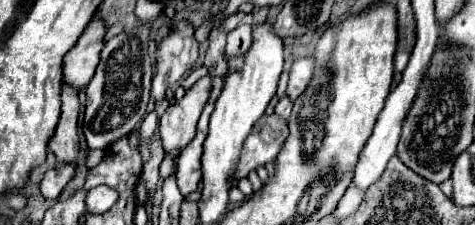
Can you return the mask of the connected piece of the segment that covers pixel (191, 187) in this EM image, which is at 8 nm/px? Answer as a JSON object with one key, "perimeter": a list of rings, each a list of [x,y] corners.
{"perimeter":[[[218,76],[214,78],[212,82],[212,96],[200,116],[200,122],[198,122],[198,132],[194,136],[194,140],[180,150],[178,158],[176,158],[176,184],[178,184],[178,190],[182,196],[188,196],[190,192],[194,192],[200,184],[200,178],[202,178],[202,172],[200,172],[200,156],[202,156],[202,142],[206,138],[206,132],[208,132],[208,118],[214,110],[214,102],[218,100],[220,92],[224,88],[224,80]]]}

